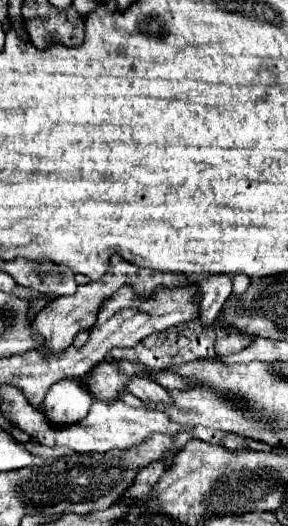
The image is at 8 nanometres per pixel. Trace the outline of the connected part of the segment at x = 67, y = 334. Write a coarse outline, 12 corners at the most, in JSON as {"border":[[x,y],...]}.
{"border":[[113,255],[99,281],[57,297],[33,321],[53,353],[91,331],[99,307],[119,287],[139,297],[189,285]]}

